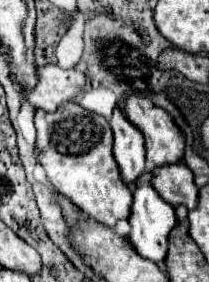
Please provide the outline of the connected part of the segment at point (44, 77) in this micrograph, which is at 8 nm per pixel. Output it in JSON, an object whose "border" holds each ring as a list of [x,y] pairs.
{"border":[[[55,63],[37,67],[37,85],[25,89],[25,99],[43,111],[55,111],[59,103],[73,101],[85,85],[85,75],[77,69],[61,69]]]}

